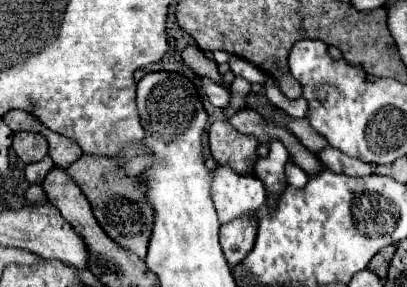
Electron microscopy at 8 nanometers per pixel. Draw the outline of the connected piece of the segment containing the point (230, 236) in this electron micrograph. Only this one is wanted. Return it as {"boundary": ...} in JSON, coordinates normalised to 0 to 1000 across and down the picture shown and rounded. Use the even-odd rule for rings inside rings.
{"boundary":[[[590,756],[541,791],[541,854],[565,930],[585,923],[619,868],[629,840],[629,770],[619,756]]]}

